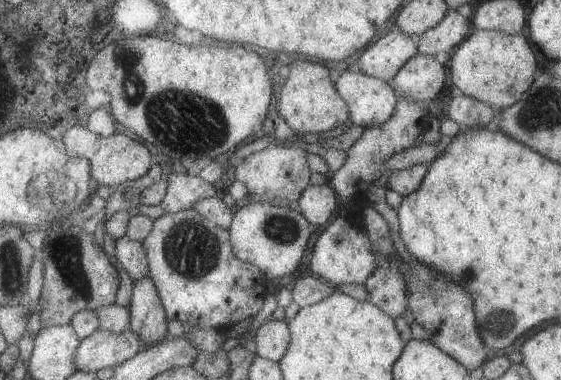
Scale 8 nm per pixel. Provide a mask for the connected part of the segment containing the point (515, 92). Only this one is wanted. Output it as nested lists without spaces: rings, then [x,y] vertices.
[[[477,29],[460,43],[452,52],[447,64],[450,69],[450,80],[456,92],[475,98],[492,108],[505,109],[516,104],[525,90],[530,88],[538,73],[538,60],[530,49],[527,39],[522,34],[509,35],[502,31]]]

